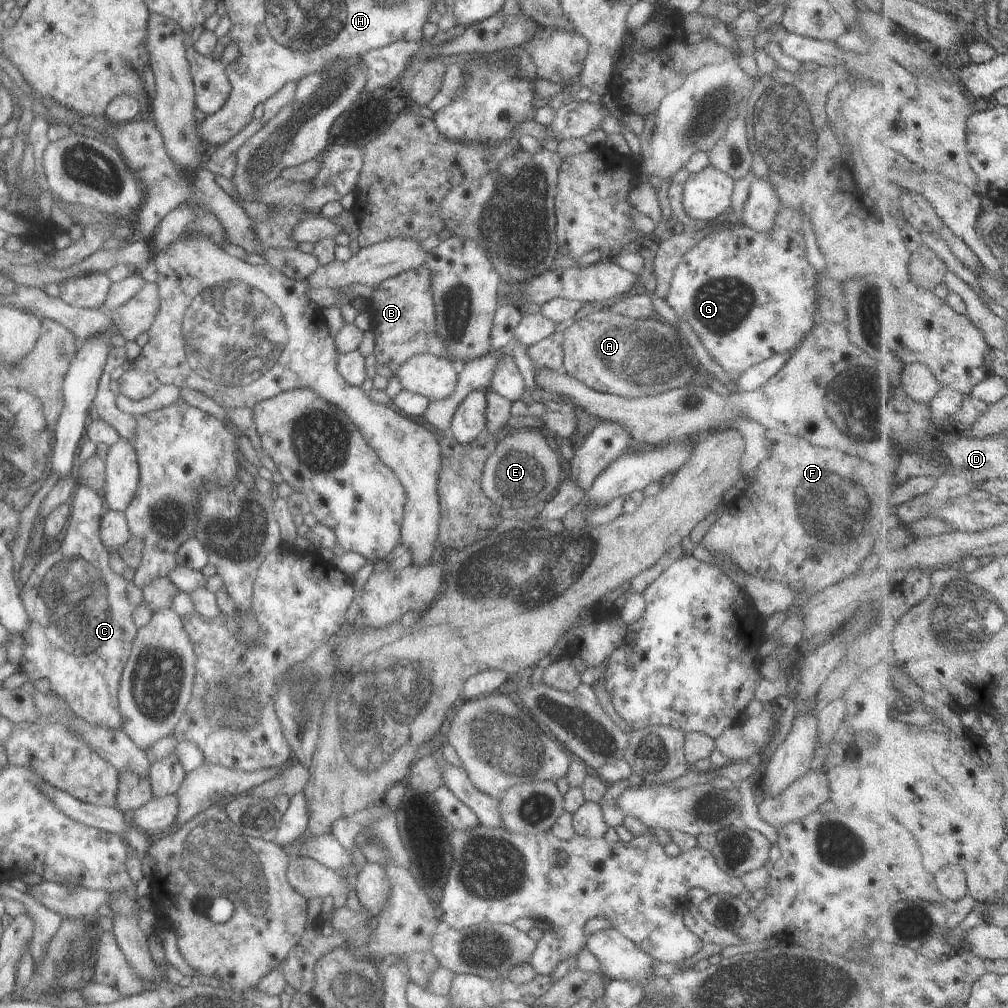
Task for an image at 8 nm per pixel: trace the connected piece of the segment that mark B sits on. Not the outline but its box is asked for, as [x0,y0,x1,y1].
[367,265,447,373]

